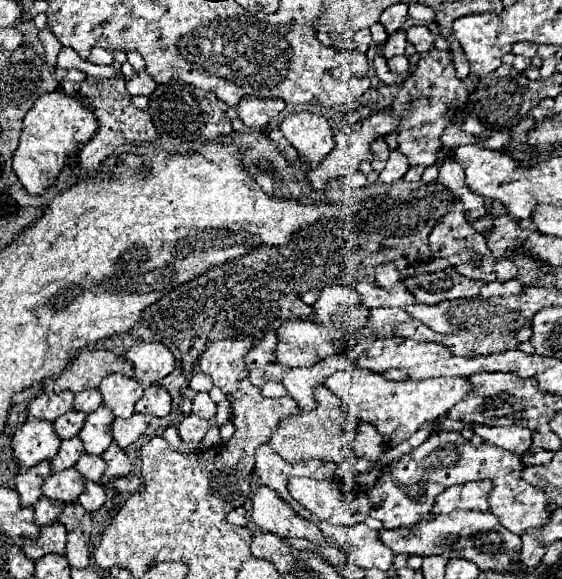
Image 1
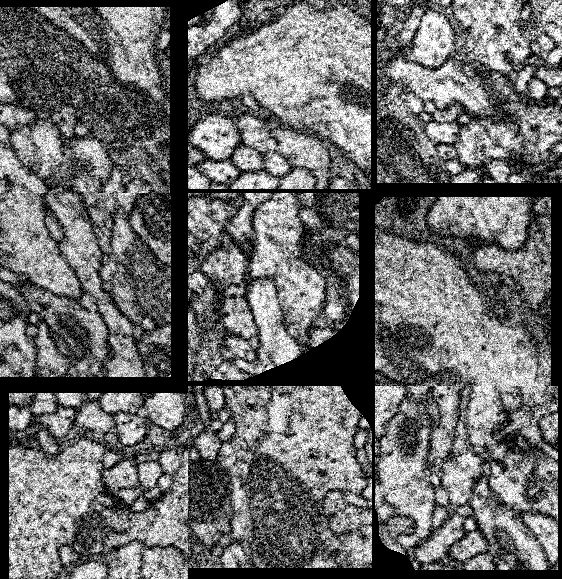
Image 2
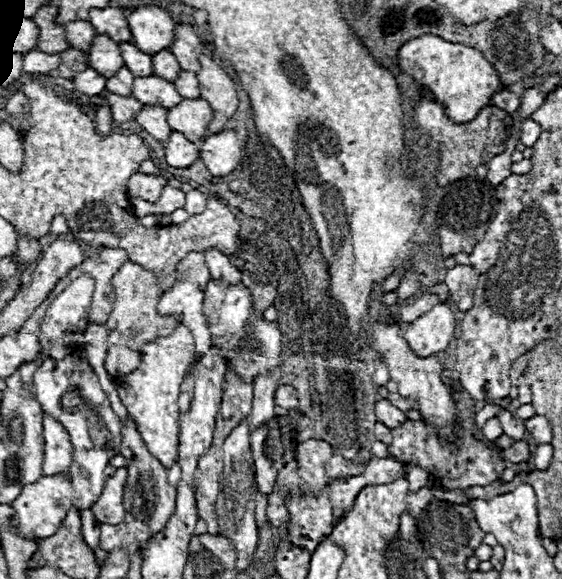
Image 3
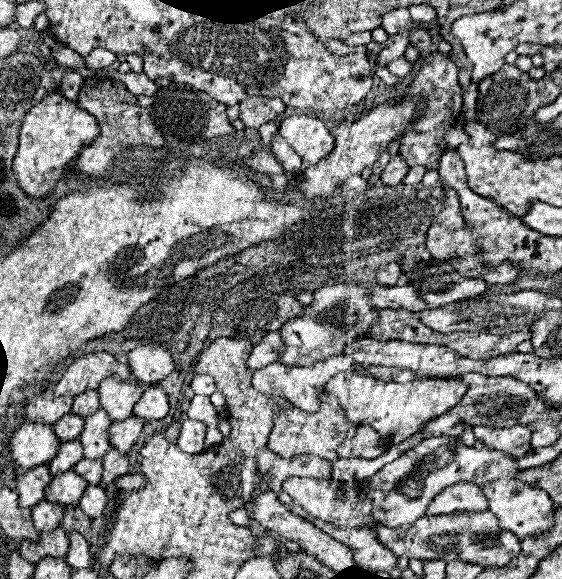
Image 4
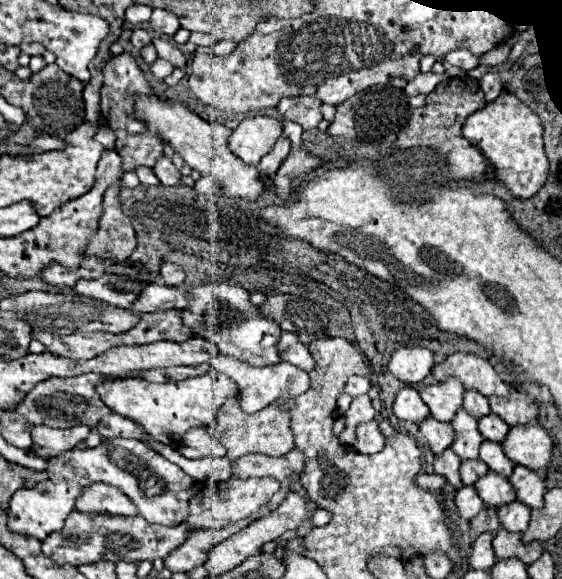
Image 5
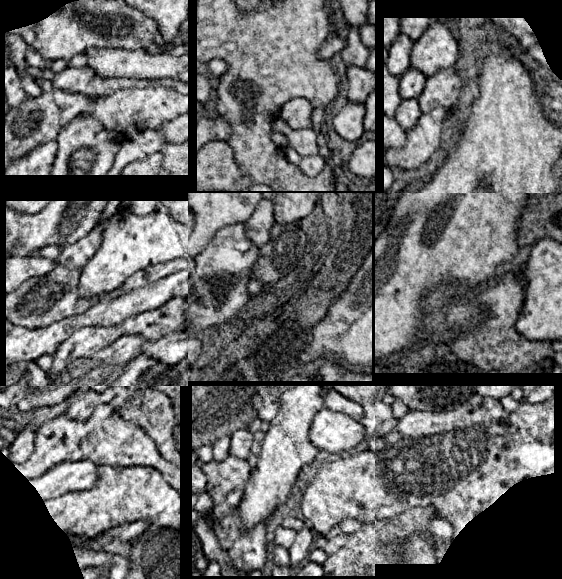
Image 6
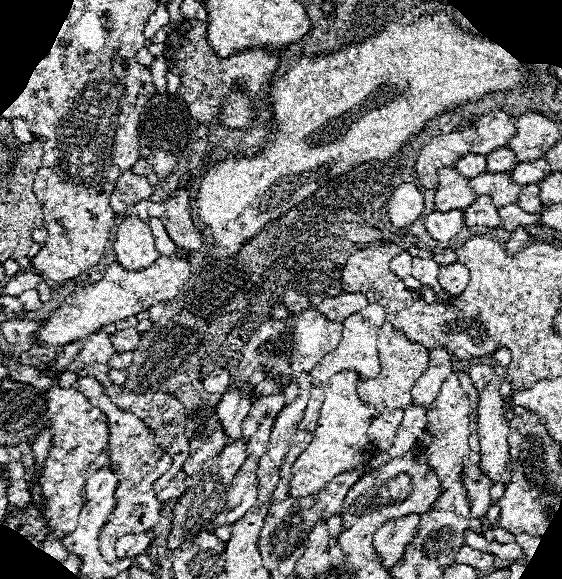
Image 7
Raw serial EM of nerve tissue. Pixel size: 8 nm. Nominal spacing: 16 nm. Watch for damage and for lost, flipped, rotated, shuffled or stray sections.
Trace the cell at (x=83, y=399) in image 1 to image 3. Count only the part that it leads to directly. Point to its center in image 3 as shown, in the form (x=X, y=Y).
(x=186, y=84)

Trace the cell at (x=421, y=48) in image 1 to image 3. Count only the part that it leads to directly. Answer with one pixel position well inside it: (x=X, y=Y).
(x=518, y=452)

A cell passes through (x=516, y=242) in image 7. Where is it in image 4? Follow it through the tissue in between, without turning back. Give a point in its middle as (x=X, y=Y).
(x=130, y=482)

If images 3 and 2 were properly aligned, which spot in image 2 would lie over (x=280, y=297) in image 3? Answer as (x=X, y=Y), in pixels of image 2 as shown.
(x=79, y=110)

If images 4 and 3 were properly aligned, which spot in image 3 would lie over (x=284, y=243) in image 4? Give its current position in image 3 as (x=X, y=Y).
(x=327, y=297)

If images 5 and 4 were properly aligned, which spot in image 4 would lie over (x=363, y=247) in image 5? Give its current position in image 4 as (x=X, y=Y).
(x=198, y=247)

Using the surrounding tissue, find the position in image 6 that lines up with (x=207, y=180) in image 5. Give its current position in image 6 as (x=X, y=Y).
(x=273, y=417)

